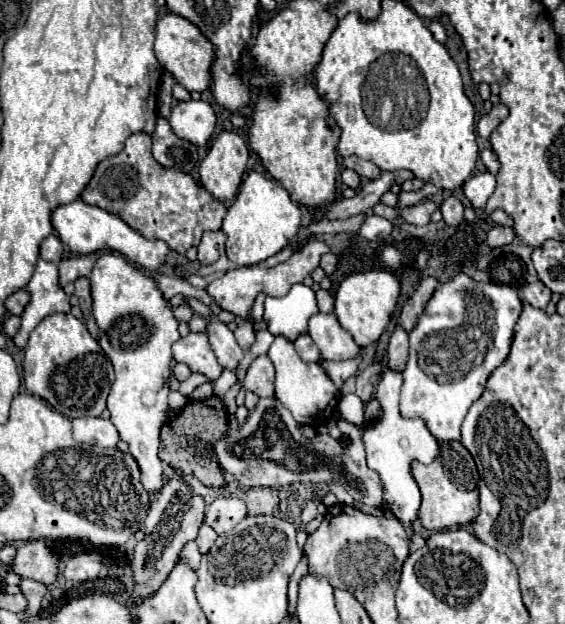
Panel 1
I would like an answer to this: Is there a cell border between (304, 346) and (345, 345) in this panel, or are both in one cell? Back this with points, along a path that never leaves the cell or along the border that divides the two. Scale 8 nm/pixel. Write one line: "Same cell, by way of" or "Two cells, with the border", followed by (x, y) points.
Two cells, with the border (308, 332), (310, 334), (310, 337), (312, 337), (313, 342), (316, 343), (318, 349), (320, 350), (321, 360)

